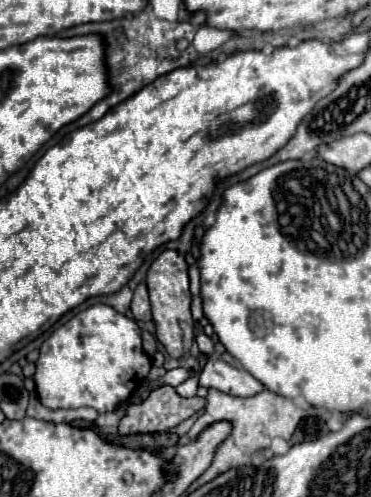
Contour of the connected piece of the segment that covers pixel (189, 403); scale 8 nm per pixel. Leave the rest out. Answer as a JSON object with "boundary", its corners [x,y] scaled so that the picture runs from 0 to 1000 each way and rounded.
{"boundary":[[[431,775],[404,787],[399,803],[383,811],[345,815],[334,839],[318,851],[313,875],[367,875],[367,871],[442,871],[518,839],[555,815],[544,799],[485,799],[469,779]]]}

